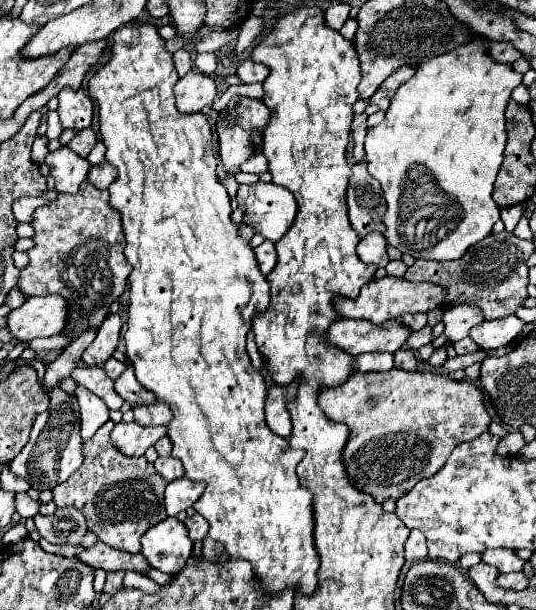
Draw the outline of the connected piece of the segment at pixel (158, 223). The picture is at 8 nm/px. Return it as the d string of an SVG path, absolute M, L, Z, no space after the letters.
M132 22L126 26L120 26L114 32L114 44L110 50L110 60L108 64L104 64L90 80L88 86L88 94L92 100L98 102L98 112L100 112L100 132L102 132L102 142L106 146L106 160L116 166L118 170L118 178L110 184L108 192L110 192L110 206L116 208L122 214L122 226L124 226L124 236L126 236L126 258L132 264L132 274L128 278L130 282L130 308L128 308L128 330L126 330L126 356L130 360L130 364L136 370L136 378L138 382L150 390L156 392L156 396L160 400L164 400L170 410L172 410L172 420L168 424L168 436L172 440L172 456L182 460L184 468L186 468L186 478L190 480L204 480L206 482L206 490L202 492L202 496L198 498L198 502L194 504L194 510L204 516L210 524L210 532L208 536L214 540L220 540L228 552L228 556L232 558L240 558L240 560L248 560L252 564L254 574L258 576L258 580L262 582L262 586L268 590L268 594L278 594L282 588L286 586L302 586L302 592L312 594L316 590L316 582L318 582L318 568L320 568L320 558L314 546L314 496L308 488L300 486L300 480L296 476L296 466L300 464L304 452L302 450L292 450L286 438L280 438L278 434L274 434L266 420L264 420L264 402L266 402L266 380L262 376L260 370L256 370L250 362L250 356L246 352L246 334L250 332L252 320L268 310L270 304L270 284L268 280L262 276L262 272L258 270L258 262L254 258L250 240L242 238L238 234L238 224L234 224L230 220L230 198L226 188L220 184L218 176L216 176L216 150L212 146L212 130L210 124L206 120L206 116L194 114L194 116L182 116L174 104L174 84L178 82L178 74L172 62L172 54L166 52L164 48L164 40L158 36L158 30L150 24L142 24L142 22Z

